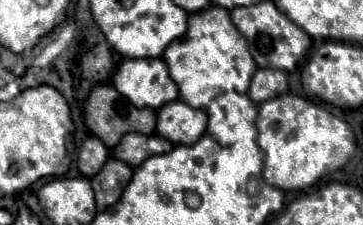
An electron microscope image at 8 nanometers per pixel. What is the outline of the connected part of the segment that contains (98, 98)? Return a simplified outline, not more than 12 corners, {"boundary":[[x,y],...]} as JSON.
{"boundary":[[113,85],[87,97],[85,125],[107,147],[129,131],[153,135],[155,111]]}

